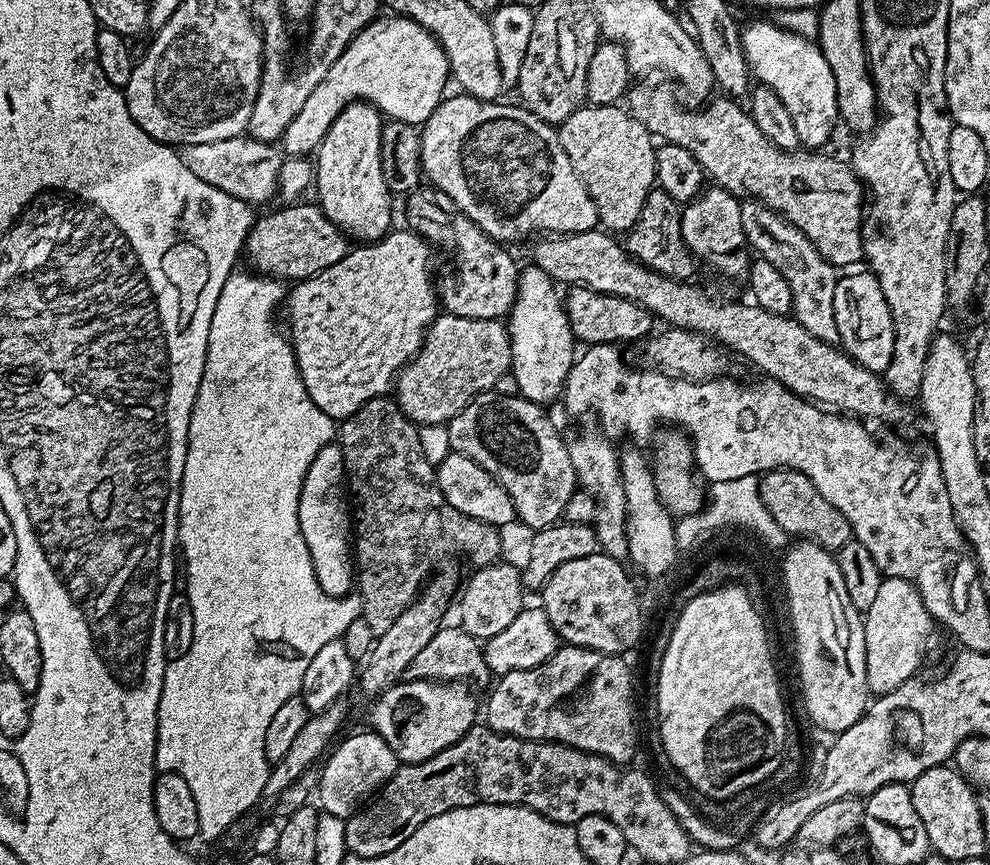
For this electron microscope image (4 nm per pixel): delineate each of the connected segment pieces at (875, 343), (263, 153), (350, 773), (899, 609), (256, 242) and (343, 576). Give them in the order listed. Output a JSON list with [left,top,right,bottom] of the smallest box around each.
[[834,270,894,374],[179,134,282,206],[316,730,400,819],[863,577,934,694],[243,202,350,282],[298,443,354,596]]

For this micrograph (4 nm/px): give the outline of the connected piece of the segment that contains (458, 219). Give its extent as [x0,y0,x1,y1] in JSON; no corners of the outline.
[404,186,521,320]

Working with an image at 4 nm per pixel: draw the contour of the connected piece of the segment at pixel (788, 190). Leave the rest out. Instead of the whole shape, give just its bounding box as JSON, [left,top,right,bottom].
[630,88,866,270]

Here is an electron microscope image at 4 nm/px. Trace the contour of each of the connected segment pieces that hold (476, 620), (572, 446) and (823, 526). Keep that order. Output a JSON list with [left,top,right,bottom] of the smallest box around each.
[[458,562,526,642],[568,427,628,560],[760,468,854,554]]

